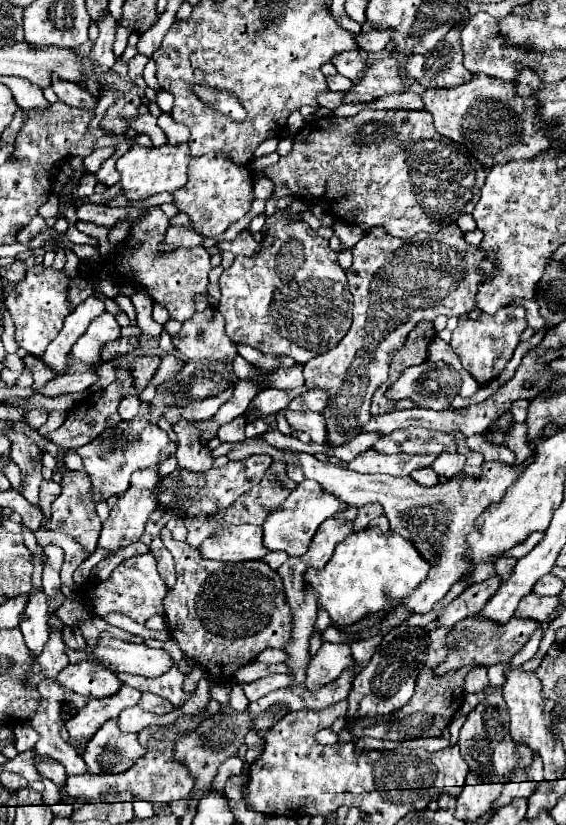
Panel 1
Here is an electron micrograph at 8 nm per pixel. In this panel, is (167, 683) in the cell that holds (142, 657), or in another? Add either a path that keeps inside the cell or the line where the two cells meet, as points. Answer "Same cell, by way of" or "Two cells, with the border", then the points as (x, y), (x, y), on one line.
Two cells, with the border (119, 673), (140, 675), (147, 678), (157, 678), (167, 673), (174, 666), (176, 666)

